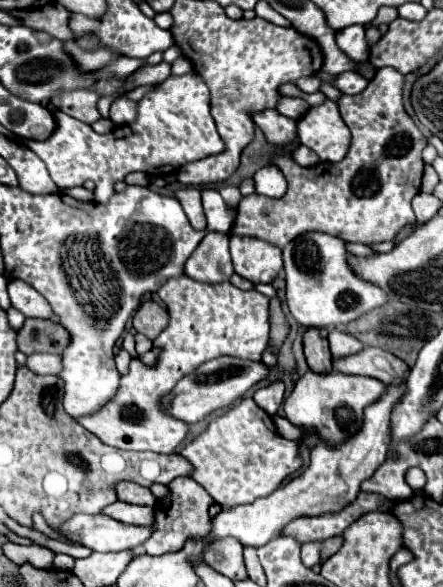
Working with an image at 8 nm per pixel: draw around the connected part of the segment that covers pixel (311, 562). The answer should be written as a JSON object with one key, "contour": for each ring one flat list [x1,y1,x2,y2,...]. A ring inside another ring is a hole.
{"contour":[[308,543,302,547,302,563,306,567,314,567,320,559,320,543]]}

